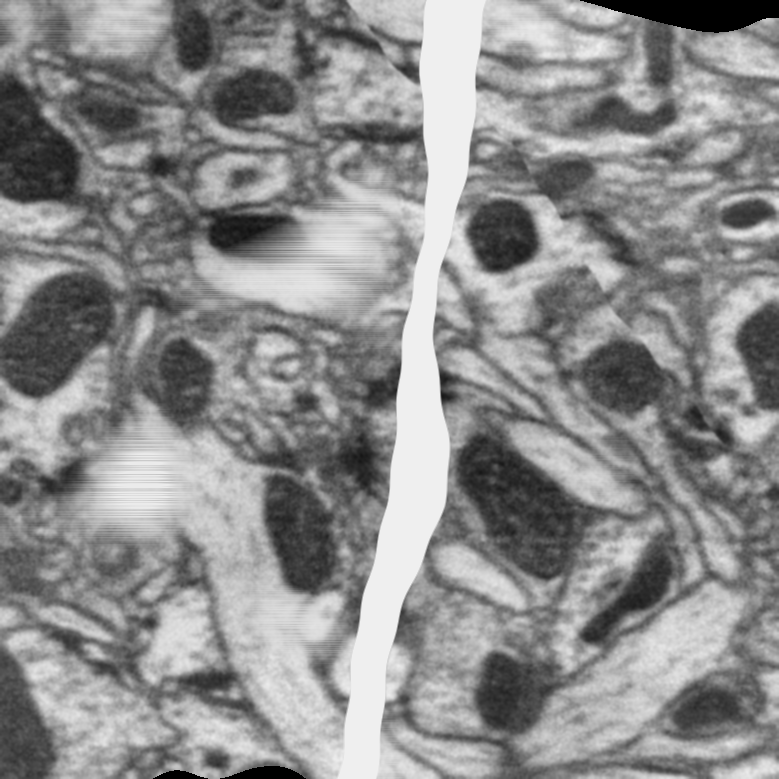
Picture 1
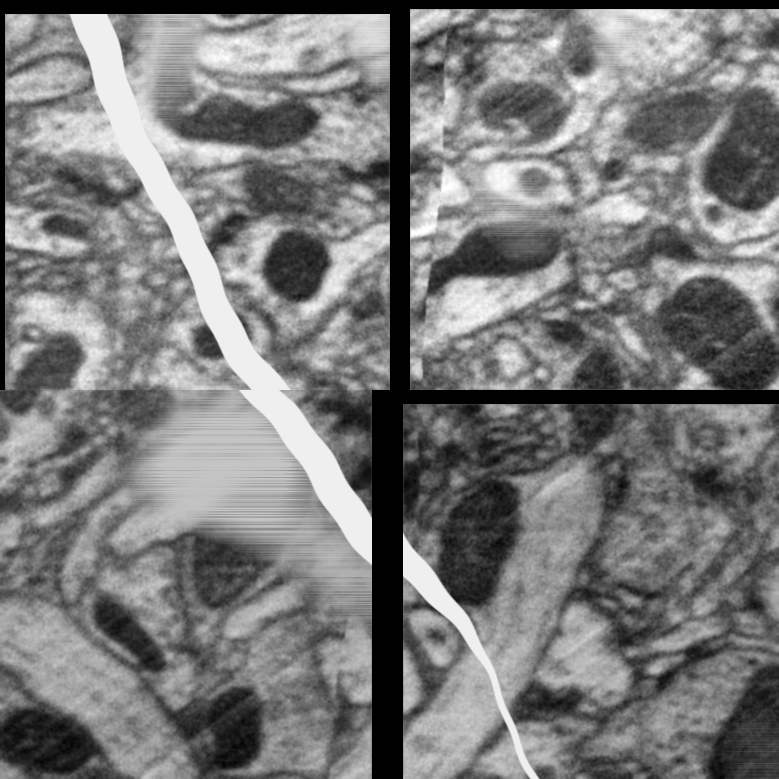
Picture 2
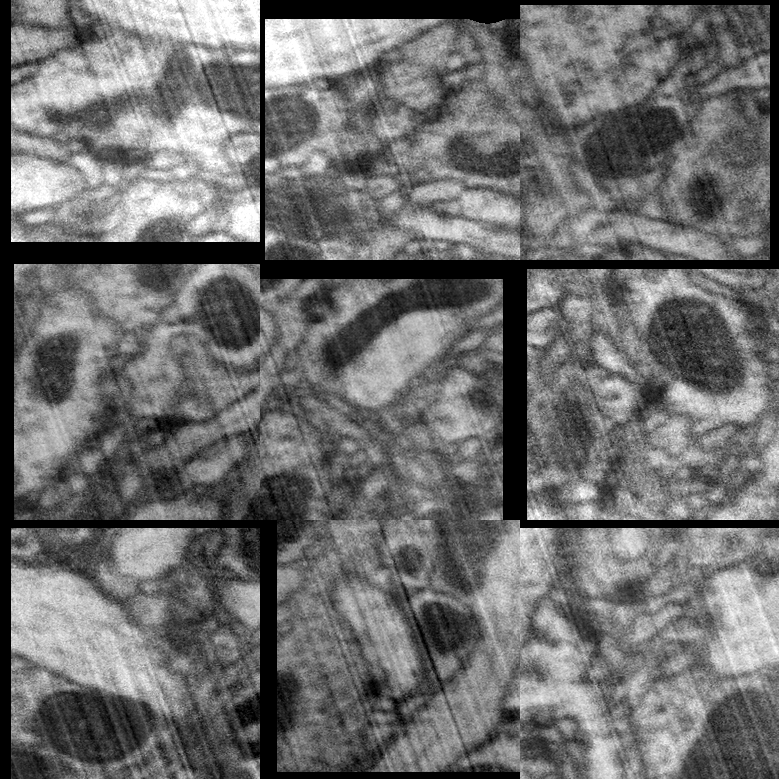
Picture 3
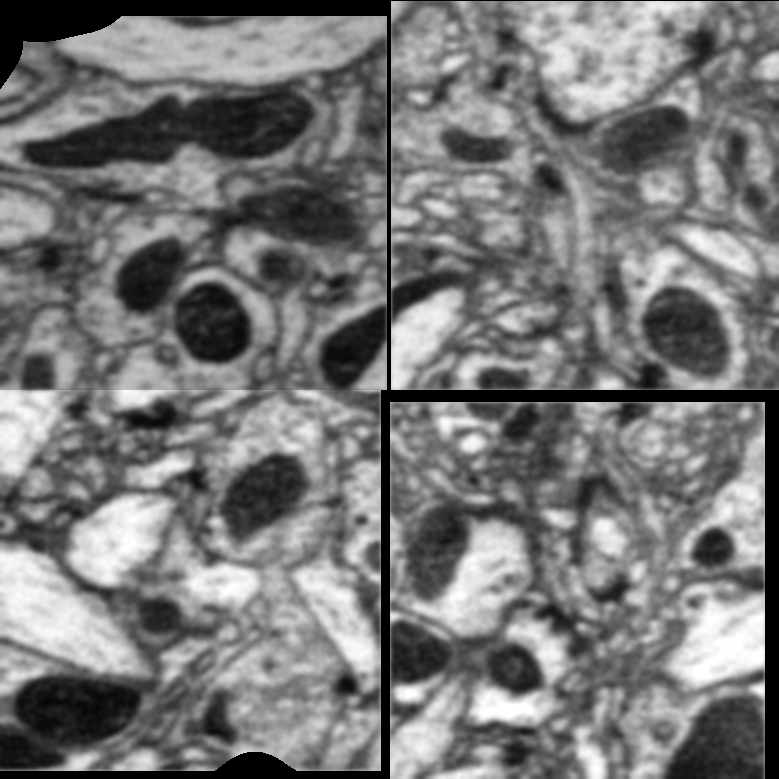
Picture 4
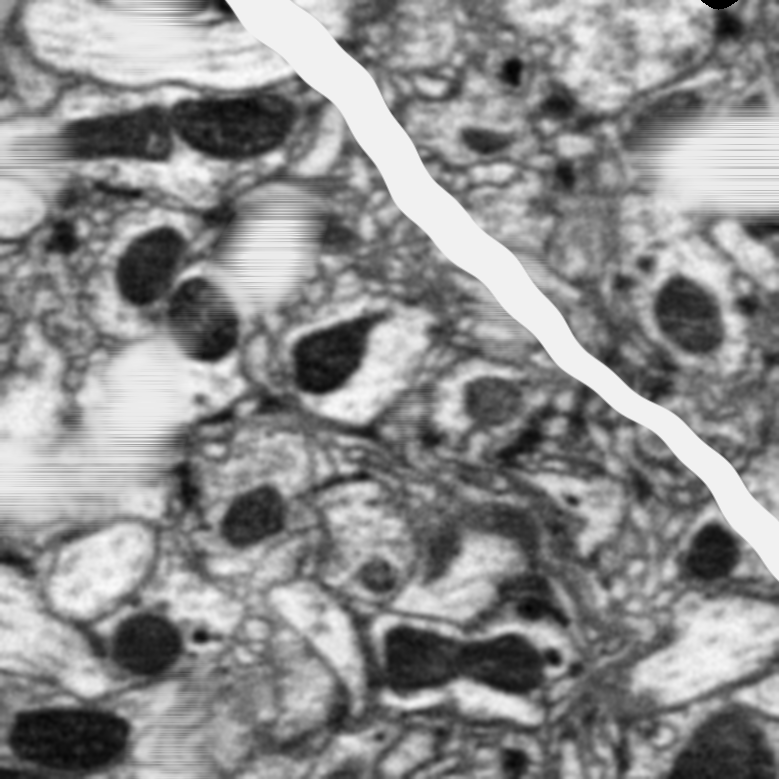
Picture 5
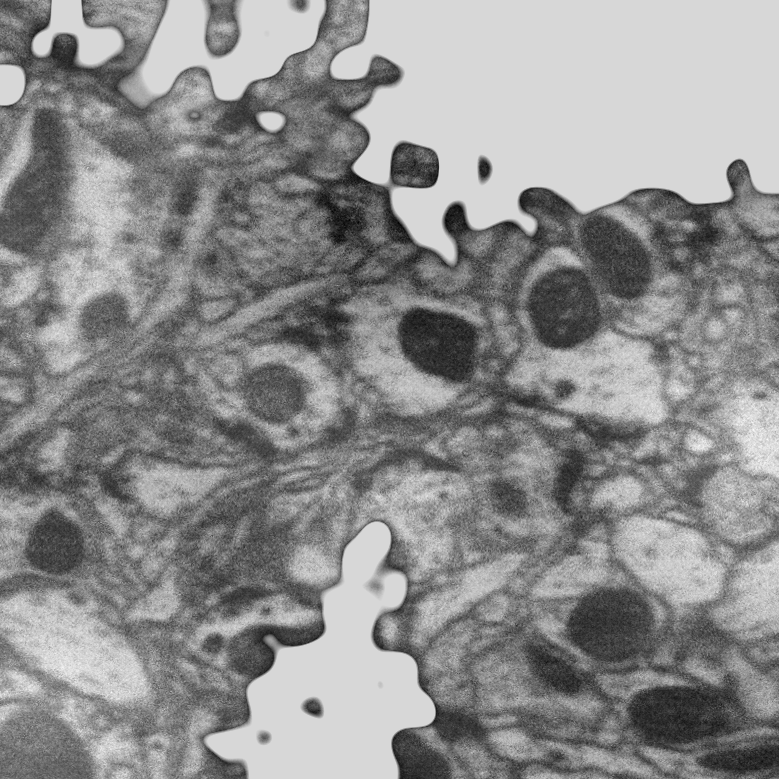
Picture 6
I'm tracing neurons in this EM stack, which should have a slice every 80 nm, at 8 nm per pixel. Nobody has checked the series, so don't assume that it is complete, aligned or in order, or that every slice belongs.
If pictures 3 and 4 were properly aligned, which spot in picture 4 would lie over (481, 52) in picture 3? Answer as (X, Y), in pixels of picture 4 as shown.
(477, 34)

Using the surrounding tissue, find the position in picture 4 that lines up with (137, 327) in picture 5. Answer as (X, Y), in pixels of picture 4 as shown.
(141, 335)

